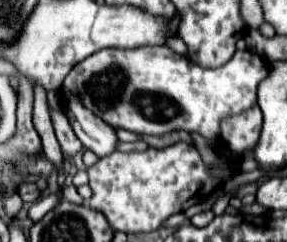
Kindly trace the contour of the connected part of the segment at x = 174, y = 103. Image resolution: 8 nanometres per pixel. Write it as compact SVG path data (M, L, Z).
M168 46L140 50L104 48L72 68L64 80L64 90L70 90L72 76L74 94L80 102L114 128L150 136L184 130L214 142L220 138L226 118L256 106L258 84L268 72L268 60L250 50L238 50L218 68L204 68L188 62L186 56L176 54Z

